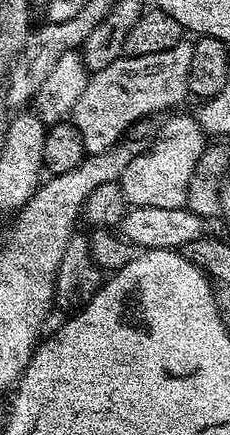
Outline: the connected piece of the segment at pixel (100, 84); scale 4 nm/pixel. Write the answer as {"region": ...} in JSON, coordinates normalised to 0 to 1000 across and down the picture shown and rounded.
{"region":[[[800,87],[770,106],[752,106],[752,115],[700,115],[700,124],[522,133],[491,140],[474,152],[457,152],[457,161],[391,168],[383,195],[370,198],[352,225],[317,244],[300,264],[309,283],[335,290],[335,299],[352,299],[352,317],[370,326],[378,352],[474,345],[557,310],[548,303],[600,276],[622,276],[635,267],[674,267],[687,257],[713,255],[709,260],[722,260],[743,253],[722,253],[722,248],[787,237],[804,225],[817,228],[813,191],[822,189],[822,149],[835,133],[839,99],[826,90]]]}

